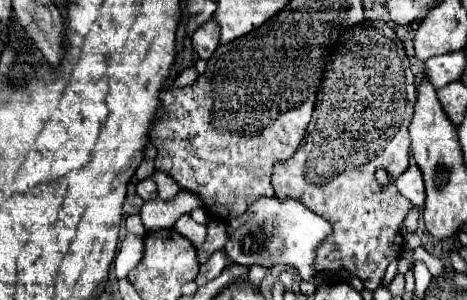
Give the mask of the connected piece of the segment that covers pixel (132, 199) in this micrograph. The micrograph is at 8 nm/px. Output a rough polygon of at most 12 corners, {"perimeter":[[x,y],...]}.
{"perimeter":[[129,183],[125,215],[139,213],[143,199],[137,195],[135,185]]}

